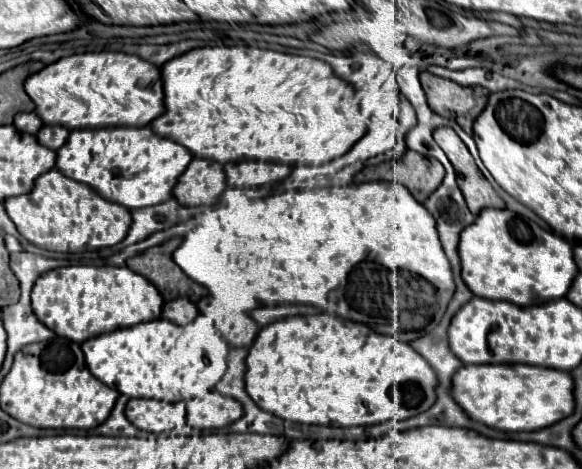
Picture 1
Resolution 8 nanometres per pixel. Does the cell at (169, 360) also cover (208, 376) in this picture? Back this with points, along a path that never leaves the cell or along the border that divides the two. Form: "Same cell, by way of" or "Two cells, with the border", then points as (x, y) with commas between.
Same cell, by way of (205, 342), (217, 366)

